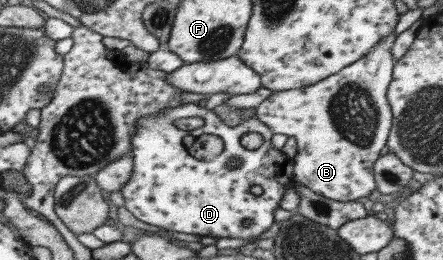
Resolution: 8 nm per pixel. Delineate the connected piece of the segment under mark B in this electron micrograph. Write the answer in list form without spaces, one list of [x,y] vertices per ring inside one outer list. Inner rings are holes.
[[[395,33],[388,34],[365,56],[315,84],[272,91],[254,108],[255,119],[265,124],[271,133],[295,139],[294,183],[337,202],[357,201],[376,189],[372,168],[386,145],[392,124],[386,88],[394,63],[390,44],[395,37]]]

